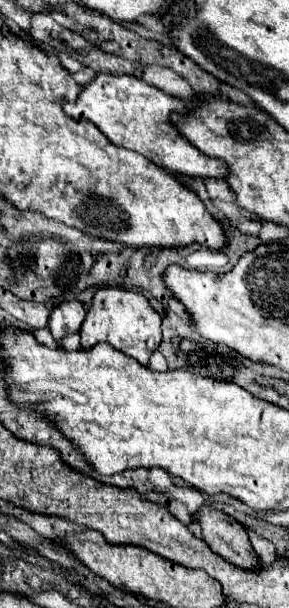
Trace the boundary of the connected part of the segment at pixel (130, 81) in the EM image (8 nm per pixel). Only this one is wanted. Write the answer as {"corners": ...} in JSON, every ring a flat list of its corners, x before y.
{"corners":[[96,74,94,80,82,86,82,92,78,94,76,102,64,102,64,112,72,116,74,120,90,120,98,126,104,136,122,148,134,150,154,162,164,172,176,176,198,176,198,178,224,178,226,166,220,160,208,158,200,150,196,150,184,136,180,136,168,122,168,116,172,112,186,114,188,106,130,74]]}

